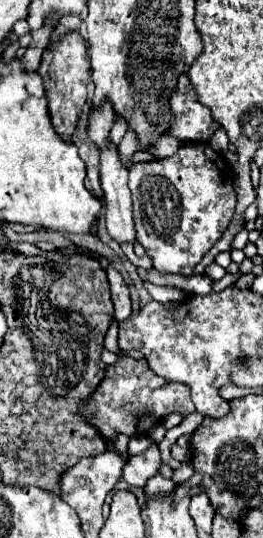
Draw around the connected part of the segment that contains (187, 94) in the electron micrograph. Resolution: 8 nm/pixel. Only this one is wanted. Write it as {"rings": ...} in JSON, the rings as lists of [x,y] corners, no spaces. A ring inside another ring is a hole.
{"rings":[[[179,75],[177,87],[169,97],[169,109],[171,109],[171,127],[167,129],[167,135],[173,135],[181,141],[185,139],[209,141],[211,135],[221,127],[211,117],[209,107],[199,103],[187,75]]]}

